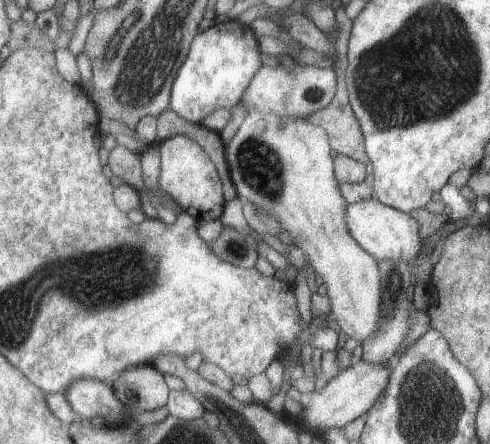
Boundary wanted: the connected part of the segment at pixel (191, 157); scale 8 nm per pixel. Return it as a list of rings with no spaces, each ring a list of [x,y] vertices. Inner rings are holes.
[[[178,135],[161,143],[163,171],[161,183],[168,194],[201,222],[218,220],[225,215],[227,196],[218,164],[206,148],[187,135]]]

